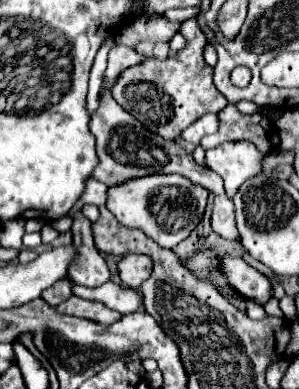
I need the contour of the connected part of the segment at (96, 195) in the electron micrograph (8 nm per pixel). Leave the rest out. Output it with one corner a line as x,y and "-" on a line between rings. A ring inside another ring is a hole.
91,177
86,183
86,189
84,190
82,197
76,202
68,215
73,217
74,213
81,210
85,204
96,205
97,207
105,205
107,190
108,186
106,184

